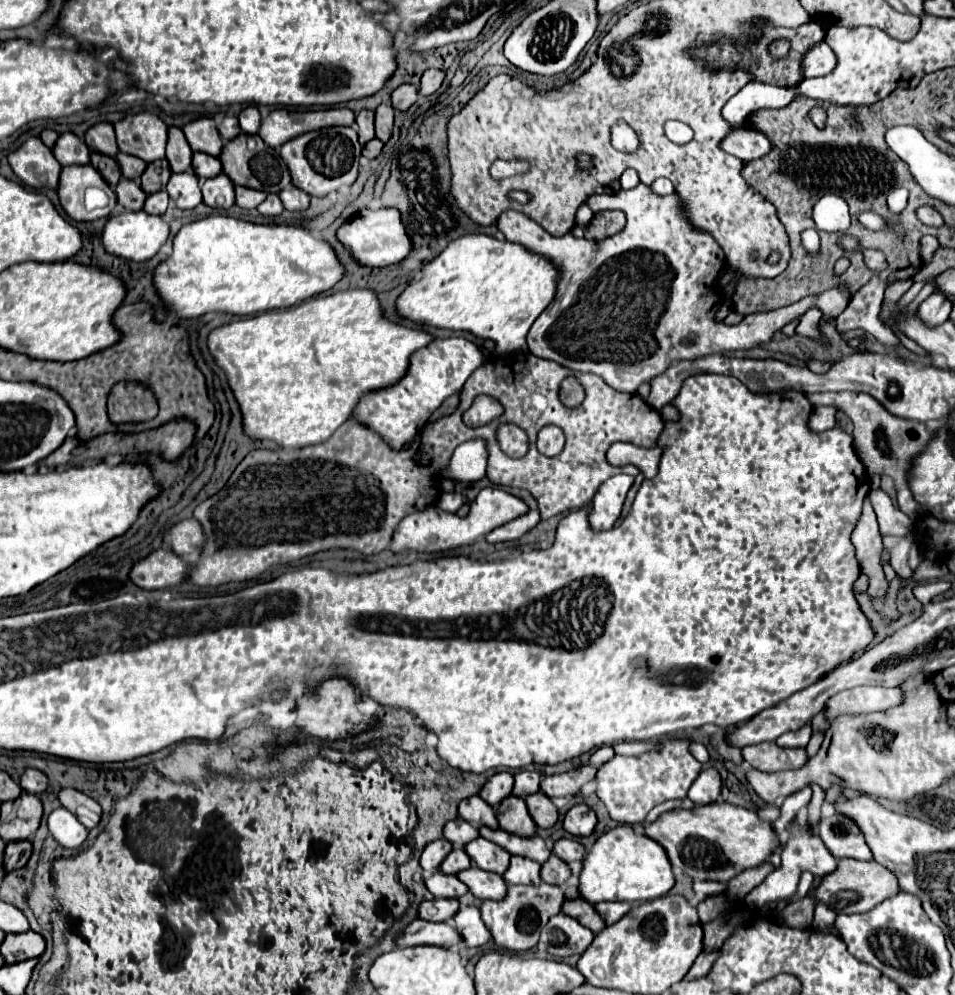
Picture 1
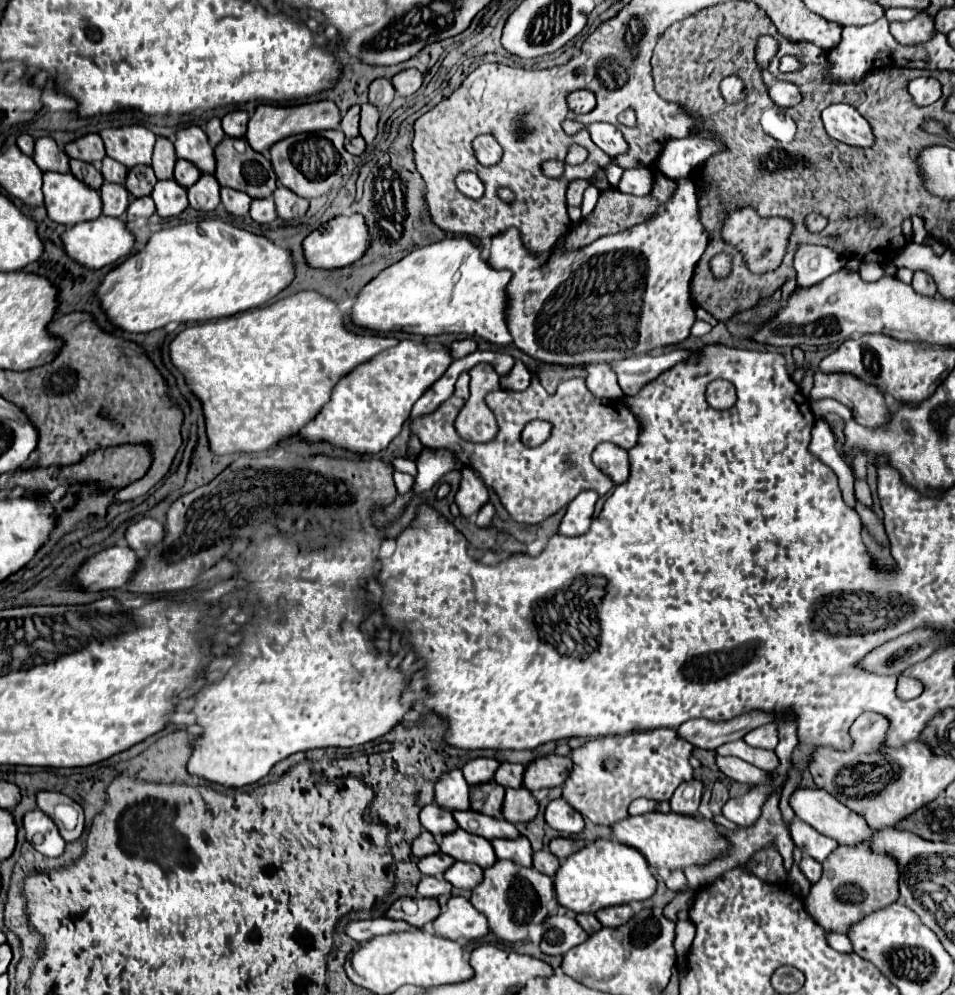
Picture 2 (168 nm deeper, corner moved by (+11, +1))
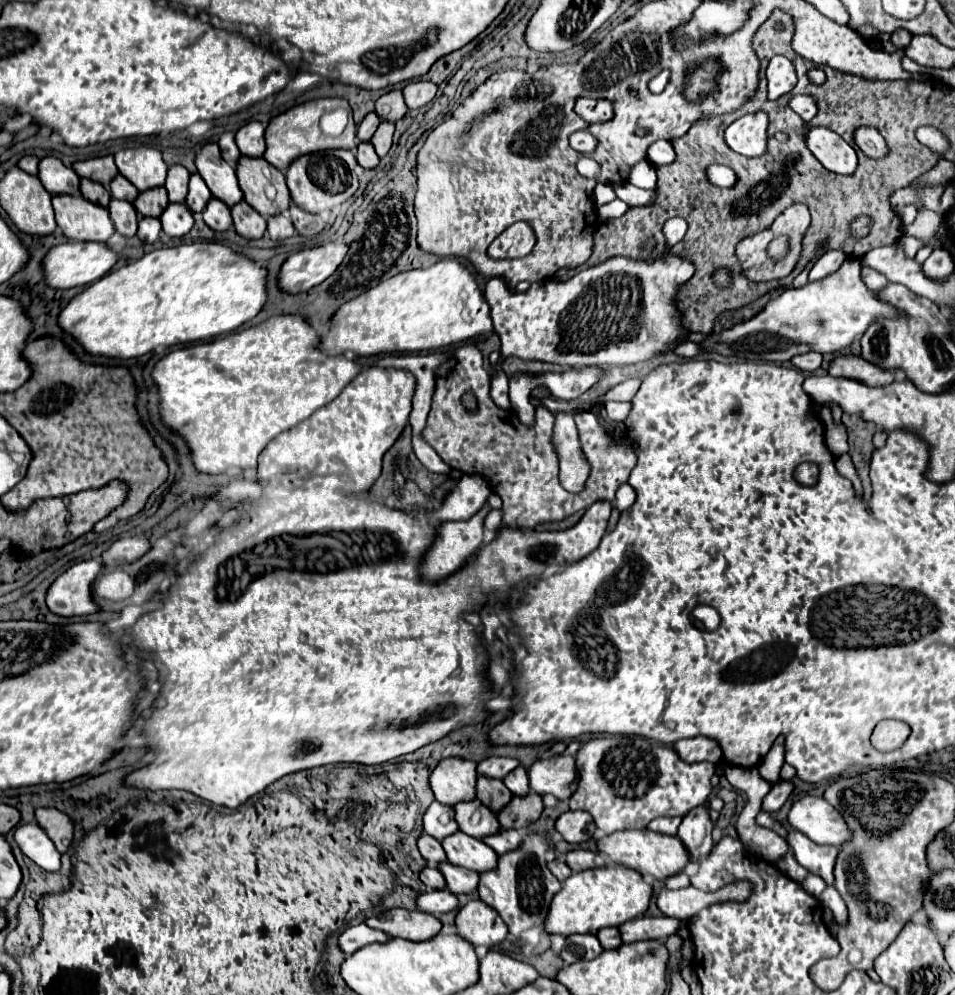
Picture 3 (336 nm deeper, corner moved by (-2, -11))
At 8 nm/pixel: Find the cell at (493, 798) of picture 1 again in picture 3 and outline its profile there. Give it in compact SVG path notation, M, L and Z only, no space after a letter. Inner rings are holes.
M487 757L479 763L477 773L491 775L495 779L503 779L509 771L513 771L519 765L519 759L513 757Z

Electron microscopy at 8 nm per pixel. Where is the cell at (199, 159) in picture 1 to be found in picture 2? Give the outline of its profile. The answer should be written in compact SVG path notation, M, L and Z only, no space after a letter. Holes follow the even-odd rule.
M178 159L176 169L174 169L174 179L182 185L182 187L190 187L194 185L194 181L202 175L202 171L198 171L198 167L194 167L194 163Z

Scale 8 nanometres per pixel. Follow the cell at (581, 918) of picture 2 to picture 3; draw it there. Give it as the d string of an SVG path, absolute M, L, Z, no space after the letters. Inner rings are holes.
M607 927L607 929L601 929L597 933L597 939L599 943L605 947L605 949L617 949L623 941L621 941L621 933L617 927Z

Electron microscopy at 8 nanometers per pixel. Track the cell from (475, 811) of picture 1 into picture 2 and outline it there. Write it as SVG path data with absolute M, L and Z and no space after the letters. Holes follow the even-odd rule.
M456 769L450 775L442 775L436 787L436 803L450 811L468 811L470 809L470 787L462 777L462 771Z

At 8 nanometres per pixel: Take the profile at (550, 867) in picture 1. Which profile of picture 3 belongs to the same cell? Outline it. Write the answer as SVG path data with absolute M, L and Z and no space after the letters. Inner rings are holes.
M553 859L553 861L549 863L549 869L553 871L553 875L555 875L559 881L565 881L565 879L571 875L571 869L567 867L567 863L563 863L563 861L559 861L559 859Z

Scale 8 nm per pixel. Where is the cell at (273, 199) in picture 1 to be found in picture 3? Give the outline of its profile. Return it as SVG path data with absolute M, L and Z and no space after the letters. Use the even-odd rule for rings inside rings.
M275 215L267 219L267 233L273 241L283 241L295 235L295 227L287 215Z

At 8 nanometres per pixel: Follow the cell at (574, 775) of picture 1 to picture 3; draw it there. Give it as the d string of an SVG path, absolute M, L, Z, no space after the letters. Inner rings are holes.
M567 753L553 755L549 759L539 759L529 767L529 785L535 793L551 793L557 799L569 799L575 791L575 759Z

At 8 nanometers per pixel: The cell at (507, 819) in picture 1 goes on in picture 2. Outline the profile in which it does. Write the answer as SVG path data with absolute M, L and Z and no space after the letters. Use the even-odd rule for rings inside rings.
M494 781L472 787L470 789L470 803L472 803L472 811L476 811L476 813L484 813L488 817L502 817L504 787Z

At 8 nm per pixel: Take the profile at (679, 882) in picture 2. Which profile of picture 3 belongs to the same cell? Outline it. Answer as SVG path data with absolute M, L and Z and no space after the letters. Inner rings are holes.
M683 871L665 879L665 887L667 889L679 889L679 887L685 887L685 885L689 885L689 877Z

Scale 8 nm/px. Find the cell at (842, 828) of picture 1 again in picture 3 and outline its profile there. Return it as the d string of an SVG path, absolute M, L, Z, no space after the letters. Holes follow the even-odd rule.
M795 829L787 833L787 843L801 867L813 875L819 875L827 885L833 885L833 867L839 853L837 847L813 843L807 835Z

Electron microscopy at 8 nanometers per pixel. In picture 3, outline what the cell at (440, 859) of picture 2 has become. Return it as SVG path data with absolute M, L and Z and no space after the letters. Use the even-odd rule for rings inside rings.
M425 867L421 873L419 873L419 879L423 881L425 887L429 889L443 889L445 887L445 879L443 875L439 875L439 871L435 867Z

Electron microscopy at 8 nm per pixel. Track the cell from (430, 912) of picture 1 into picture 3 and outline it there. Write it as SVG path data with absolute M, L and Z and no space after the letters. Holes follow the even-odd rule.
M389 909L377 917L365 919L365 923L391 937L401 937L407 941L427 941L441 931L441 923L437 917L407 909Z

